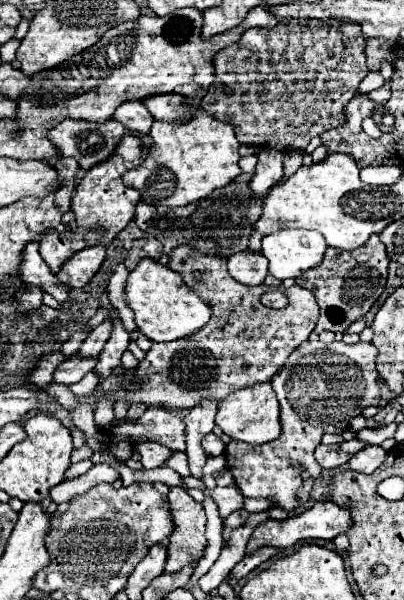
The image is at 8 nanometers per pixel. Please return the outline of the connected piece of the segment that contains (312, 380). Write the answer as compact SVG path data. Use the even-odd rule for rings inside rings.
M305 340L285 360L285 366L271 380L281 404L281 438L261 446L249 446L245 442L231 440L225 448L227 468L243 496L271 496L275 504L285 510L299 508L297 490L303 484L303 478L295 466L311 472L311 476L317 478L321 468L313 452L321 444L323 434L343 434L349 428L349 422L355 416L361 416L367 406L379 406L381 392L377 386L379 374L375 368L375 358L377 348L371 342L359 342L351 346L335 340L329 344L321 340Z

